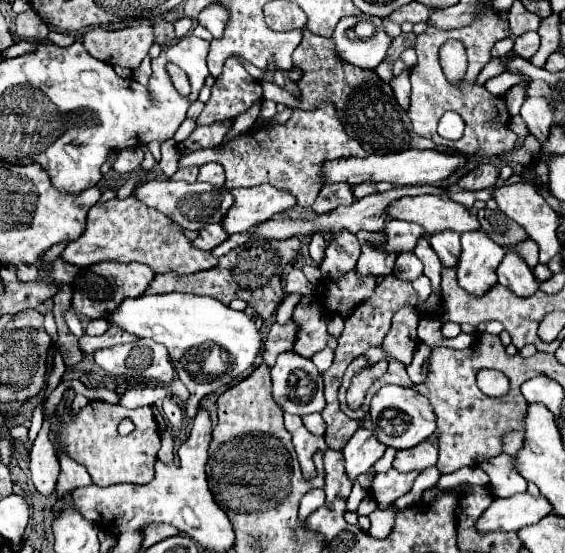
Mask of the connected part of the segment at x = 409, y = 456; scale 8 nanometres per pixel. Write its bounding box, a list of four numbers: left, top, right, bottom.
[393,441,437,471]

